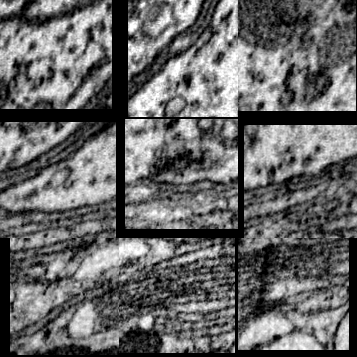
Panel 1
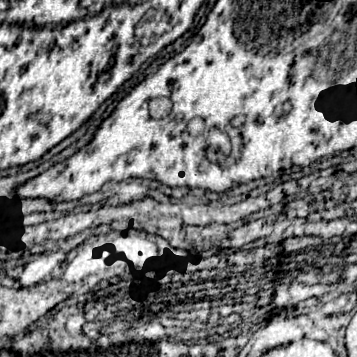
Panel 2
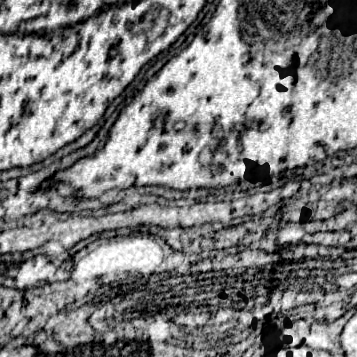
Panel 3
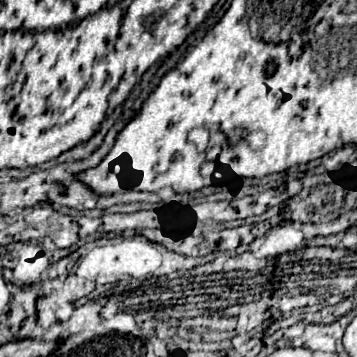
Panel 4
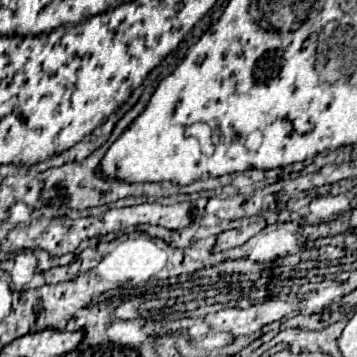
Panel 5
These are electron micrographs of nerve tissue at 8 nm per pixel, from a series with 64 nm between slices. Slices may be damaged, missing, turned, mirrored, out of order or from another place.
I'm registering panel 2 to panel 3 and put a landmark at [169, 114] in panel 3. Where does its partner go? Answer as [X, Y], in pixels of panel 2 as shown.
[168, 107]

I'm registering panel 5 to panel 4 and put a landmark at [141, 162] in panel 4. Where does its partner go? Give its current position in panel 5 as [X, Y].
[142, 154]

